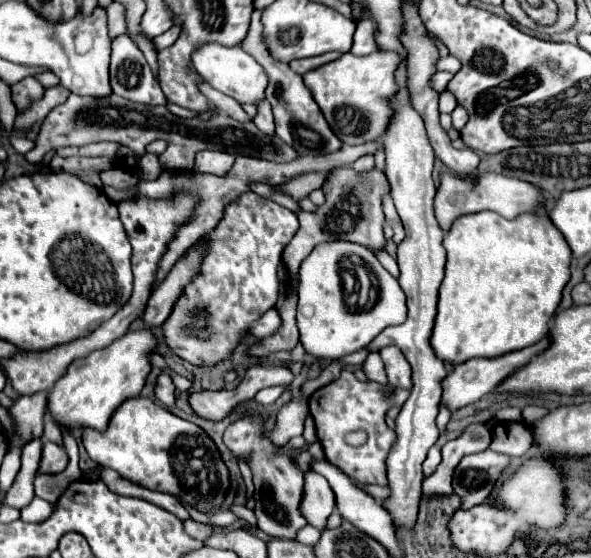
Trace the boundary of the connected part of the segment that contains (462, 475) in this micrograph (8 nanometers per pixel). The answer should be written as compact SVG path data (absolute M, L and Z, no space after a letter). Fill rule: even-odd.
M489 448L463 456L453 474L453 492L461 498L461 508L481 504L503 476L507 462L505 454Z

